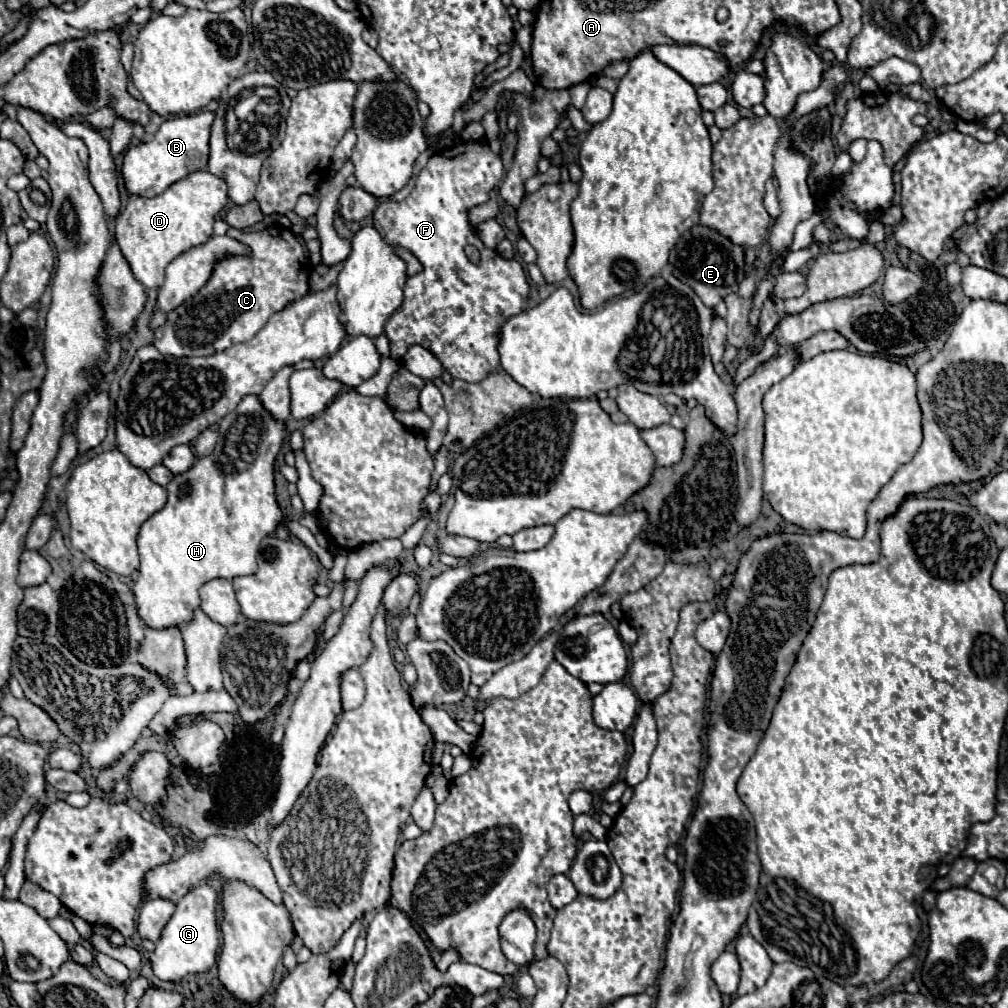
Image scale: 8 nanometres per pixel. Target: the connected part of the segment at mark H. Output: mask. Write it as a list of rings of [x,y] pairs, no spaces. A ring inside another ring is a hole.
[[[251,394],[247,398],[243,398],[239,402],[239,406],[231,412],[231,414],[225,414],[223,420],[219,422],[219,442],[213,450],[213,454],[209,456],[203,456],[203,458],[197,458],[197,462],[191,466],[191,470],[183,472],[183,474],[177,474],[169,486],[167,486],[167,492],[169,492],[169,500],[167,504],[155,512],[151,518],[147,518],[139,530],[139,540],[137,540],[137,546],[139,546],[139,556],[141,556],[141,568],[139,568],[139,578],[133,586],[133,592],[135,592],[135,604],[137,604],[137,612],[139,616],[153,628],[169,628],[169,626],[181,626],[185,622],[191,620],[193,616],[193,610],[199,608],[199,588],[213,580],[213,578],[235,578],[235,576],[247,576],[247,574],[253,574],[257,570],[257,562],[255,562],[255,554],[259,550],[259,542],[269,534],[273,532],[281,522],[283,522],[283,512],[275,500],[275,458],[281,450],[281,444],[283,444],[283,438],[287,436],[287,428],[285,428],[285,422],[279,422],[275,418],[271,418],[271,412],[265,410],[265,406],[259,402],[259,396]]]

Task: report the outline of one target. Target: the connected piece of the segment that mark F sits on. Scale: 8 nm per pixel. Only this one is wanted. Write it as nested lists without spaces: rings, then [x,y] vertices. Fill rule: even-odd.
[[[485,140],[463,142],[455,148],[461,150],[457,150],[453,156],[433,154],[429,158],[427,166],[417,176],[415,188],[403,202],[385,200],[373,210],[373,224],[383,234],[383,238],[389,244],[399,244],[411,250],[423,264],[423,272],[407,278],[403,304],[387,320],[385,334],[391,342],[393,360],[399,362],[411,344],[421,344],[441,360],[453,378],[461,378],[465,382],[481,382],[487,374],[499,368],[499,330],[507,318],[523,312],[529,300],[529,284],[521,262],[507,262],[495,250],[485,248],[473,226],[467,222],[469,210],[487,202],[489,192],[501,182],[505,172],[501,158],[491,152]],[[465,244],[473,244],[479,250],[481,260],[477,264],[467,260],[463,252]]]

